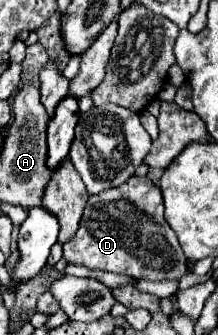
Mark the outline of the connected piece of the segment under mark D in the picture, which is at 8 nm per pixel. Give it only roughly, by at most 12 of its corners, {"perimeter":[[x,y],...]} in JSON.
{"perimeter":[[148,177],[90,195],[64,259],[180,281],[190,261]]}

